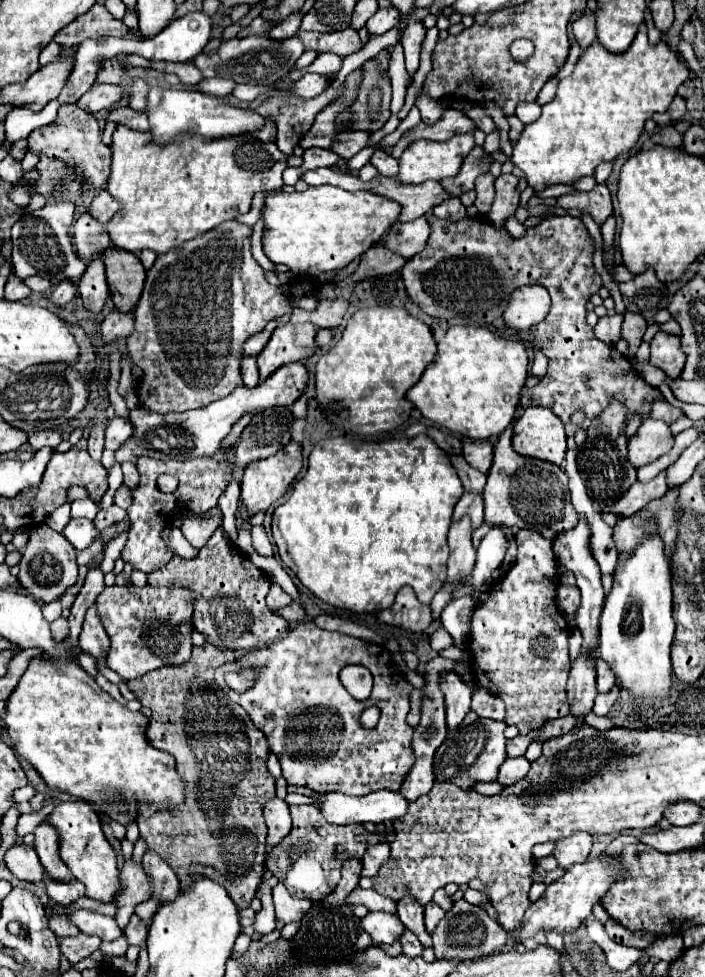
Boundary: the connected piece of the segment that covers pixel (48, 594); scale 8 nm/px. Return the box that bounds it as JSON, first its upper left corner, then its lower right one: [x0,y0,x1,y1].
[18,524,78,602]

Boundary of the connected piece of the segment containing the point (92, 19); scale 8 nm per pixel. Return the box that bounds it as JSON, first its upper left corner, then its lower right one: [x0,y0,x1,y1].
[54,4,128,62]

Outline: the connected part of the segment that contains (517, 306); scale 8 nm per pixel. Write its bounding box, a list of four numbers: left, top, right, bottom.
[504,284,551,330]

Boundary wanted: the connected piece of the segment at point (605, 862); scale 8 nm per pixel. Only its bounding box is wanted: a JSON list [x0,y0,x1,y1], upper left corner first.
[516,856,622,944]

